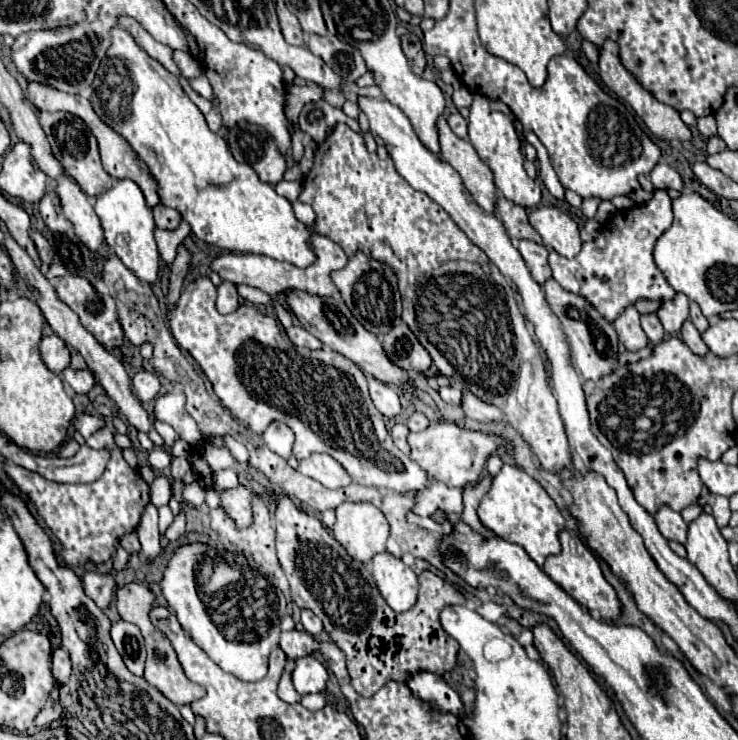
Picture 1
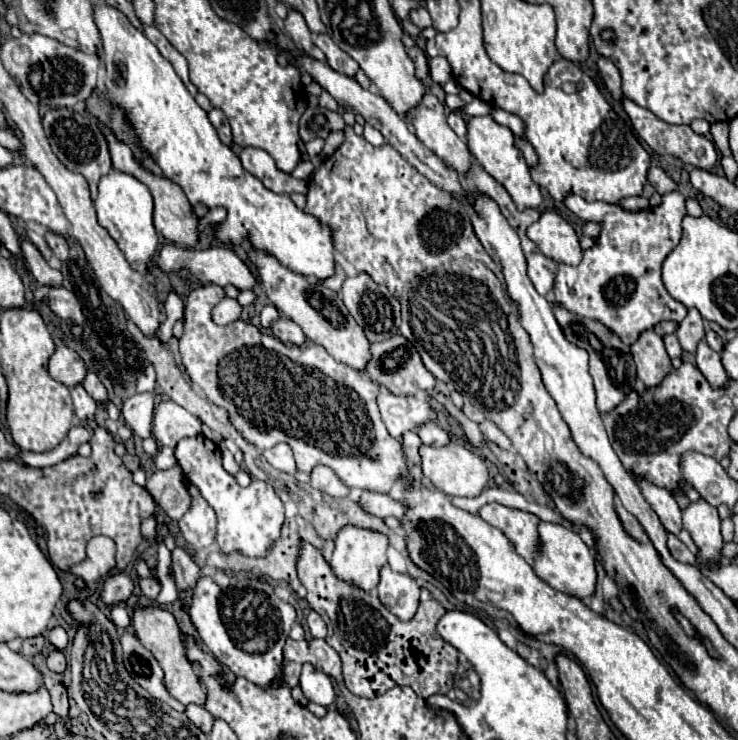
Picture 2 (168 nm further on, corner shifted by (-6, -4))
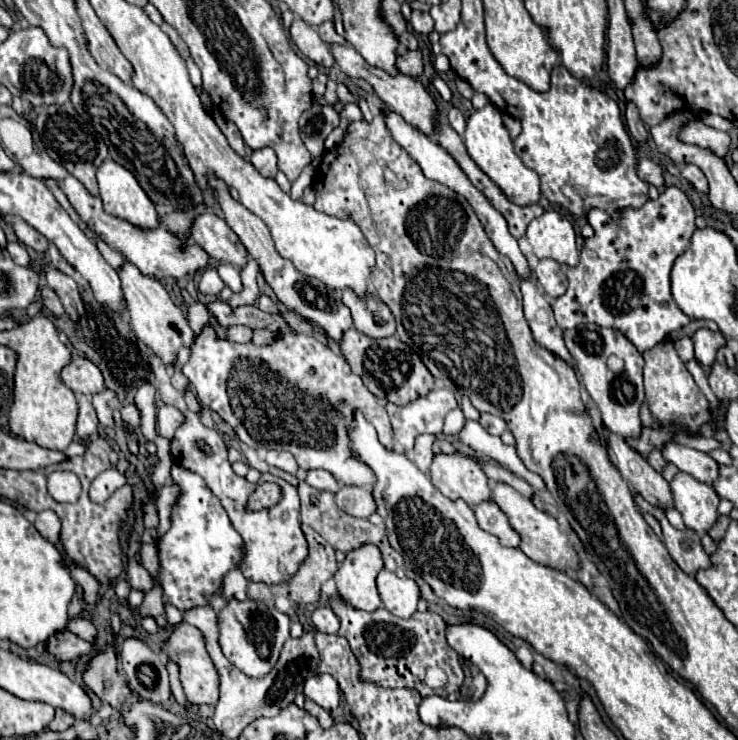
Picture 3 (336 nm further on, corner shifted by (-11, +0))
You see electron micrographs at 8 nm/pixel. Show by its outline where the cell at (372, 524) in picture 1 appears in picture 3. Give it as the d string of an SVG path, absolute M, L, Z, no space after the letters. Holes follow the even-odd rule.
M365 544L363 548L349 552L335 574L339 598L355 610L377 610L381 606L381 598L375 586L375 578L381 568L383 558L379 548L375 548L373 544Z

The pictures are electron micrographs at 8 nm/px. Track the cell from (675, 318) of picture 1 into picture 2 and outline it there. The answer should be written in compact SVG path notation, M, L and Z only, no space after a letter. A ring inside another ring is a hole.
M688 308L686 318L678 324L676 338L680 340L680 346L684 352L692 352L698 344L698 340L704 338L704 320L696 308Z

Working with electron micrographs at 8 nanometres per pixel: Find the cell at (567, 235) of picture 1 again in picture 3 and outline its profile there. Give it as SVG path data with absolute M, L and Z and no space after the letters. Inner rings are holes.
M553 210L541 214L527 226L527 240L539 260L553 258L567 266L577 266L579 262L573 226Z

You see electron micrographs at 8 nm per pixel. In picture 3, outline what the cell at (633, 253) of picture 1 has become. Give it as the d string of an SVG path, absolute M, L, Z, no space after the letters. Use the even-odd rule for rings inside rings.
M669 186L657 200L649 200L641 210L623 210L623 216L617 220L603 210L591 210L587 220L595 234L585 240L579 264L567 270L567 292L553 302L553 312L559 328L567 330L581 324L615 328L623 332L627 340L643 354L655 344L663 342L677 328L687 326L687 316L679 312L679 306L671 296L671 268L677 256L689 248L691 234L695 232L695 212L689 198L679 188Z

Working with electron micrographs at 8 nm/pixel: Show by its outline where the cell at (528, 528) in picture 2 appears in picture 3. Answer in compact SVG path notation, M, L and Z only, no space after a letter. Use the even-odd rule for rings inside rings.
M489 500L489 502L479 504L475 508L475 516L477 516L479 526L485 532L497 536L503 546L511 546L511 548L519 546L519 534L507 524L507 516L503 516L503 512L499 512L499 506L495 502Z

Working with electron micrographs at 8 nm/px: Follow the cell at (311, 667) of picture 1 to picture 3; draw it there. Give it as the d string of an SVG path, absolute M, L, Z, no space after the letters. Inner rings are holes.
M317 674L317 676L311 676L307 682L305 682L305 688L303 688L303 694L307 700L313 700L315 704L319 704L321 708L325 710L335 710L339 706L339 684L333 676L329 674Z

